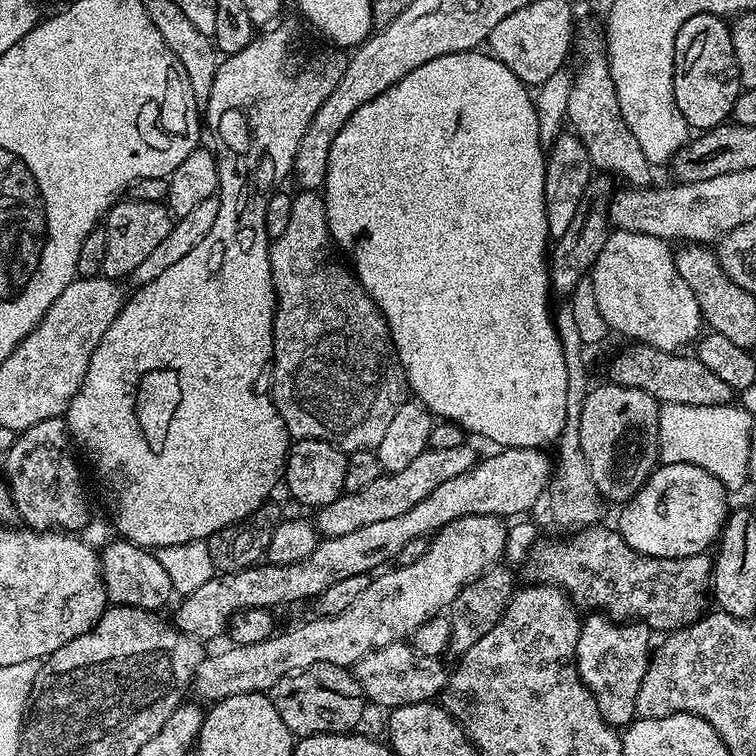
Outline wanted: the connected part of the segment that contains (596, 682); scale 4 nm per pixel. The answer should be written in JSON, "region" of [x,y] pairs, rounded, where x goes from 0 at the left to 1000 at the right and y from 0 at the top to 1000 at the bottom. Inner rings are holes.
{"region":[[[803,812],[771,816],[765,839],[762,880],[770,902],[780,913],[802,956],[820,966],[843,951],[844,907],[854,897],[860,864],[865,857],[864,832],[851,823],[816,823]]]}

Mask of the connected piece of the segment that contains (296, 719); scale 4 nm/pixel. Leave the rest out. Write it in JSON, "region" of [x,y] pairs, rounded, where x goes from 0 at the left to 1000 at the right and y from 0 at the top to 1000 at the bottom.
{"region":[[[426,876],[398,889],[373,897],[357,911],[360,931],[368,939],[373,955],[386,967],[388,975],[421,971],[460,971],[481,947],[484,925],[481,910],[454,878]]]}

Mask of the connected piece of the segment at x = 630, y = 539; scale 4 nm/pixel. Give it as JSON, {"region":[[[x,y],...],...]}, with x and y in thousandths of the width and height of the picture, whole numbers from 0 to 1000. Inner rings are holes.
{"region":[[[874,612],[847,644],[844,653],[839,653],[835,661],[821,671],[825,673],[820,677],[817,702],[833,724],[852,735],[893,741],[903,735],[923,735],[935,731],[935,725],[940,726],[951,716],[952,702],[956,701],[958,689],[966,676],[963,660],[963,647],[955,643],[955,638],[950,638],[950,632],[944,632],[944,627],[929,622],[929,616]]]}

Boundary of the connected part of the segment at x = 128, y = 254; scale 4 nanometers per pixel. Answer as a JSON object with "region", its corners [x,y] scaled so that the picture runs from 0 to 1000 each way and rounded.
{"region":[[[173,262],[155,265],[135,291],[140,310],[140,331],[134,361],[151,372],[157,372],[159,365],[173,366],[177,356],[185,348],[193,347],[200,333],[218,317],[220,310],[225,310],[229,295],[230,287],[222,279],[221,269],[183,266]]]}

